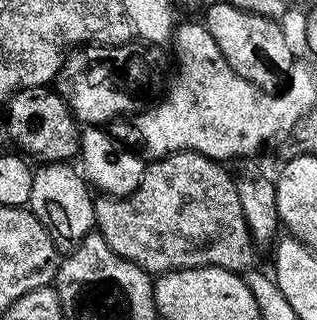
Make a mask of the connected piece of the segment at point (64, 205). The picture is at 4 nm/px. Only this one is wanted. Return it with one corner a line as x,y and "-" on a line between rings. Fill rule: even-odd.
47,162
35,168
29,211
47,227
56,241
74,245
95,228
95,200
92,189
78,167
67,162

